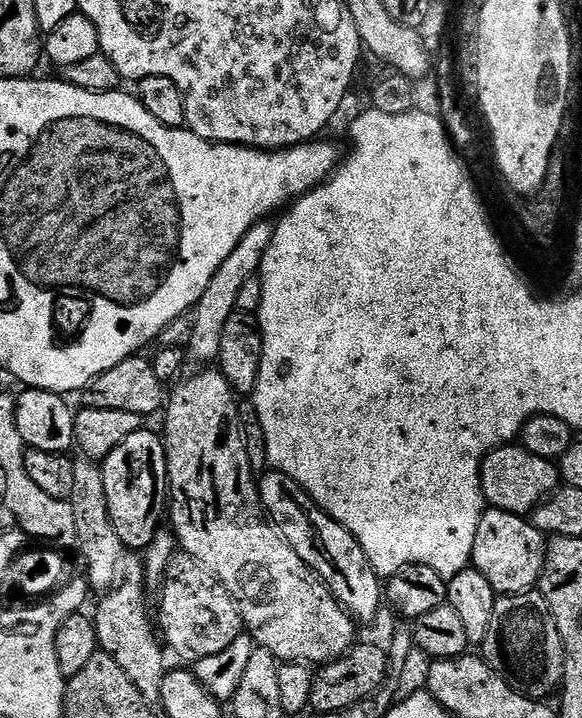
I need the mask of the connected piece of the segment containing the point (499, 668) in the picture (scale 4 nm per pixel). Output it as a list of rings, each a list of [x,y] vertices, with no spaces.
[[[529,590],[527,592],[520,592],[516,596],[500,596],[494,606],[494,614],[490,618],[490,626],[488,633],[482,645],[483,659],[488,661],[488,664],[493,670],[502,677],[502,679],[512,687],[516,692],[521,692],[523,696],[528,696],[530,699],[537,702],[544,702],[549,699],[548,695],[555,693],[557,689],[563,685],[564,682],[564,647],[562,646],[562,638],[558,634],[558,626],[554,622],[554,618],[550,614],[550,606],[546,606],[546,598],[539,590]]]

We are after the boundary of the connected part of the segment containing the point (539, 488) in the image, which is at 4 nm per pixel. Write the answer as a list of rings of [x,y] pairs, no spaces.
[[[519,443],[503,444],[494,449],[482,462],[480,471],[485,501],[498,510],[527,517],[557,488],[561,487],[560,469],[553,461],[530,454]]]

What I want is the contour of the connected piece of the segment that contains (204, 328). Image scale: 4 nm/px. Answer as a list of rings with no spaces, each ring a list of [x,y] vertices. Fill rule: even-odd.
[[[271,223],[255,224],[253,228],[246,230],[242,242],[238,242],[238,246],[234,246],[230,258],[226,258],[226,262],[222,262],[222,266],[218,266],[218,274],[214,274],[214,278],[210,278],[210,286],[206,286],[202,298],[191,313],[194,331],[191,332],[191,339],[186,347],[187,355],[191,359],[193,356],[200,366],[207,365],[204,364],[207,360],[215,361],[219,357],[222,346],[222,329],[226,326],[226,321],[230,319],[230,314],[237,312],[238,293],[242,290],[243,284],[250,282],[250,278],[259,273],[264,252],[270,246],[270,238],[274,238],[274,227]]]

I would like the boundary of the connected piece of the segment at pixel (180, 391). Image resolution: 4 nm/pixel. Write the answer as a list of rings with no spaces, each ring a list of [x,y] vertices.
[[[200,370],[189,380],[181,379],[173,392],[171,389],[162,412],[162,439],[168,451],[171,531],[183,555],[200,561],[210,574],[219,578],[220,585],[231,594],[238,606],[247,635],[259,647],[270,650],[270,654],[274,654],[280,662],[313,666],[329,664],[357,643],[357,621],[336,603],[320,575],[298,558],[296,551],[288,545],[288,540],[265,512],[260,503],[258,480],[246,454],[237,393],[233,392],[219,370],[204,371],[208,370]]]

